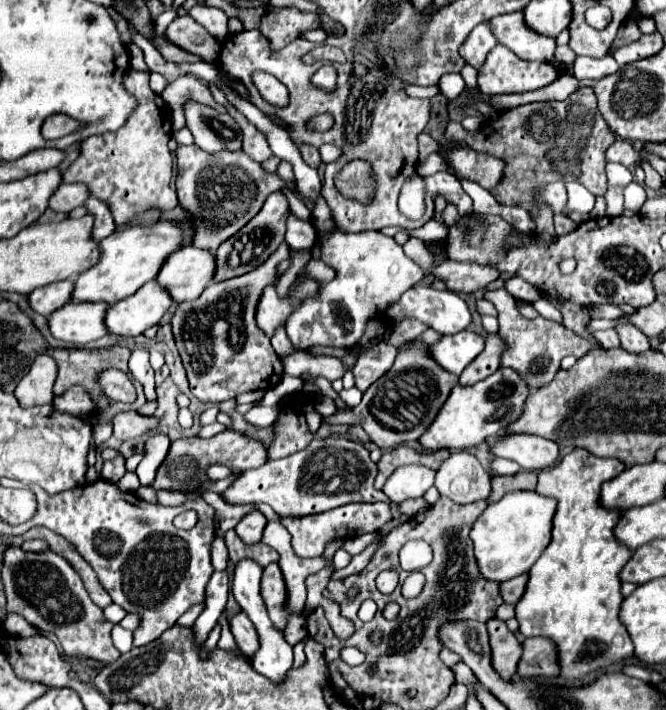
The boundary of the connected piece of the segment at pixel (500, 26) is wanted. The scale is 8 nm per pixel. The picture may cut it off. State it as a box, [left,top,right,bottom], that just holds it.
[489,11,555,61]

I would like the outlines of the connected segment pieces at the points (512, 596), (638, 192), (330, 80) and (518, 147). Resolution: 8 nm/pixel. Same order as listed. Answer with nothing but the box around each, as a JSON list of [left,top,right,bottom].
[[499,573,527,605],[625,181,647,211],[313,65,337,91],[445,87,615,209]]

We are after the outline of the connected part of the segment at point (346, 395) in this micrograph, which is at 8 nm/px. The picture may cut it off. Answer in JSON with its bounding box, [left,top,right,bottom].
[339,387,363,405]

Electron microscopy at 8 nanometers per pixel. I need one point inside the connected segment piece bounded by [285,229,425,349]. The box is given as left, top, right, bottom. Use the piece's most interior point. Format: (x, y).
(371, 270)

